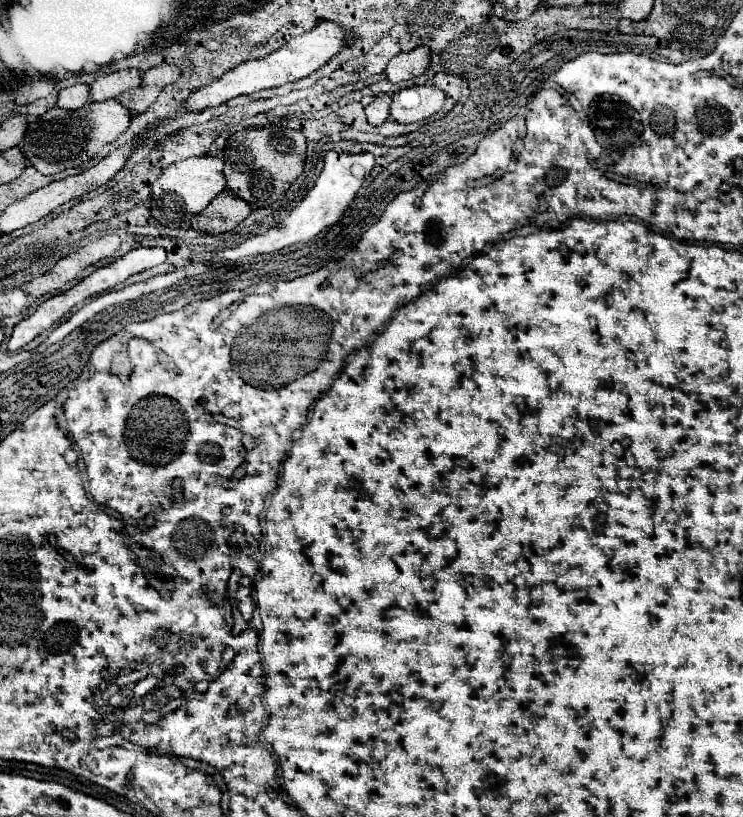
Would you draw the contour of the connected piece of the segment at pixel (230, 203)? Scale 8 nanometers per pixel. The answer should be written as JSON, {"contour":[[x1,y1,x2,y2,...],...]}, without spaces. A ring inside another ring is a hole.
{"contour":[[226,189,218,193,202,213,192,217,192,229,208,235,228,233,248,215,250,205]]}

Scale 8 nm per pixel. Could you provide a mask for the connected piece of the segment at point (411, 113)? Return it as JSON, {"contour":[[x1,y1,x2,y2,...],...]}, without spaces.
{"contour":[[414,85,392,95,390,115,398,123,418,123,430,119,444,105,444,91,436,85]]}

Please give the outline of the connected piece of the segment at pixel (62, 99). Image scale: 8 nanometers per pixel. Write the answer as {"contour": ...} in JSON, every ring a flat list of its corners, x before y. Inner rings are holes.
{"contour":[[72,85,72,87,68,87,68,89,62,89,60,91,60,95,58,95,58,107,60,109,80,109,86,101,88,101,88,97,90,97,90,89,88,89,88,85]]}

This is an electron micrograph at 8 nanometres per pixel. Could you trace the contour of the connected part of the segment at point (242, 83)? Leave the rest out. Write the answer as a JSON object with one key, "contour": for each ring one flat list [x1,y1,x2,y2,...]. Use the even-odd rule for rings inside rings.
{"contour":[[320,21,308,33,302,33,300,37,294,37,294,41,284,43,278,51,274,51,262,59,244,61,238,67,224,73,222,77,214,79,210,85,196,89,194,93,190,93,190,97,186,99,186,103,182,105,180,111,204,111,208,107,222,105,228,99,234,99,238,95,250,95,250,93,256,93,262,89,272,89,272,87,280,87,280,85,286,85,292,81,300,81,304,77,308,77,310,73,314,73,316,69,324,67,334,55,338,55,342,49,346,49,354,39,356,39,356,35,352,33,352,29,342,27,334,21]]}

